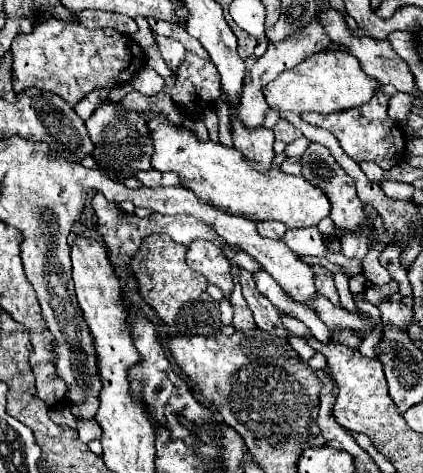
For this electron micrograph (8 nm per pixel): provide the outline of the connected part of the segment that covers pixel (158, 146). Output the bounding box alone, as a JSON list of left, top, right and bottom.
[142,111,330,227]

